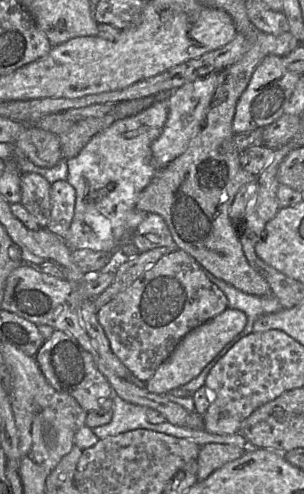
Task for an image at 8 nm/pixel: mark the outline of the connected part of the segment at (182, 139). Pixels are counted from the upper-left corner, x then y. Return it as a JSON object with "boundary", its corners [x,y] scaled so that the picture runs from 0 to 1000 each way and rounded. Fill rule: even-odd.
{"boundary":[[[704,146],[579,180],[559,194],[556,229],[526,275],[500,289],[500,318],[513,344],[543,340],[592,316],[615,300],[625,283],[655,263],[684,229],[704,188],[724,168],[730,146]]]}

